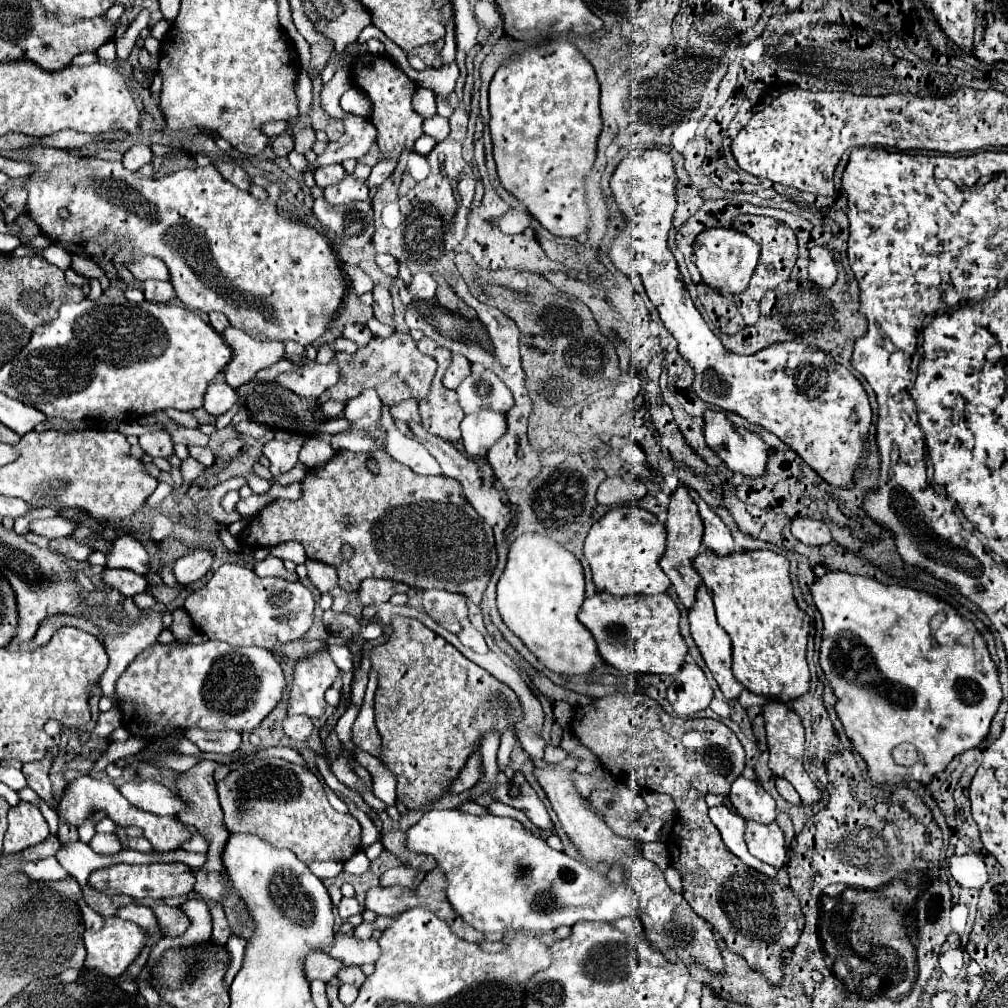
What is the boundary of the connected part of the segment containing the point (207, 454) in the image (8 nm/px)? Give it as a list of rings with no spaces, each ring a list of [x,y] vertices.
[[[189,447],[189,455],[191,455],[193,459],[197,459],[199,463],[203,463],[205,467],[213,465],[213,461],[215,461],[213,451],[207,449],[207,447]]]

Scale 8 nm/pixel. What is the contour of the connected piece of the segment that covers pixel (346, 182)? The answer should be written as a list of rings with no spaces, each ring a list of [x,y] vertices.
[[[345,175],[343,181],[325,187],[325,199],[333,205],[341,205],[341,203],[349,203],[349,201],[357,201],[369,199],[369,187],[365,185],[365,181],[359,181],[355,175]]]

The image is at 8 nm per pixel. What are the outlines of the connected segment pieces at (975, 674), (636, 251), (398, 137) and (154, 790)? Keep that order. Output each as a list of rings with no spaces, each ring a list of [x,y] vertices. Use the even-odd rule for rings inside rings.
[[[827,571],[811,585],[811,593],[823,617],[819,663],[837,697],[837,717],[853,749],[863,757],[869,779],[879,785],[901,785],[905,781],[929,783],[959,753],[975,749],[987,739],[1003,693],[997,667],[971,621],[929,593],[883,585],[875,579],[843,571]],[[899,743],[917,747],[919,761],[915,765],[901,767],[893,763],[891,751]]]
[[[635,149],[619,163],[619,167],[615,169],[611,177],[611,189],[613,189],[615,203],[619,211],[623,213],[627,225],[625,225],[625,231],[621,231],[613,239],[607,253],[609,259],[621,273],[625,275],[637,273],[641,277],[641,283],[649,295],[649,301],[657,307],[665,329],[677,339],[679,355],[689,363],[689,367],[695,373],[693,393],[701,401],[721,407],[723,411],[737,413],[739,417],[747,419],[751,425],[759,425],[761,429],[771,431],[789,449],[793,449],[813,471],[817,471],[827,483],[835,487],[849,487],[853,481],[855,467],[865,455],[863,441],[871,425],[871,407],[869,407],[863,385],[851,375],[849,369],[835,363],[831,355],[825,355],[823,351],[817,351],[811,345],[793,343],[793,341],[775,343],[755,355],[737,355],[737,353],[729,353],[723,347],[723,343],[713,335],[713,331],[707,327],[701,313],[693,305],[689,291],[683,283],[683,277],[677,269],[677,261],[667,247],[667,233],[669,233],[673,211],[675,211],[675,183],[677,183],[677,177],[675,177],[673,161],[663,151]]]
[[[371,53],[359,55],[353,61],[351,73],[353,73],[353,85],[371,97],[371,103],[373,103],[371,123],[377,129],[377,145],[381,153],[385,157],[389,155],[399,157],[405,147],[413,147],[413,143],[423,135],[423,129],[421,129],[423,117],[411,105],[411,97],[417,85],[393,61]]]
[[[151,779],[139,783],[121,783],[119,791],[133,807],[139,807],[155,815],[177,815],[177,811],[183,807],[183,801],[175,793],[171,793],[165,785]]]

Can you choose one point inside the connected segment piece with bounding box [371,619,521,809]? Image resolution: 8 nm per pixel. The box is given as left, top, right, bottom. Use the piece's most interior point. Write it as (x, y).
(431, 702)

